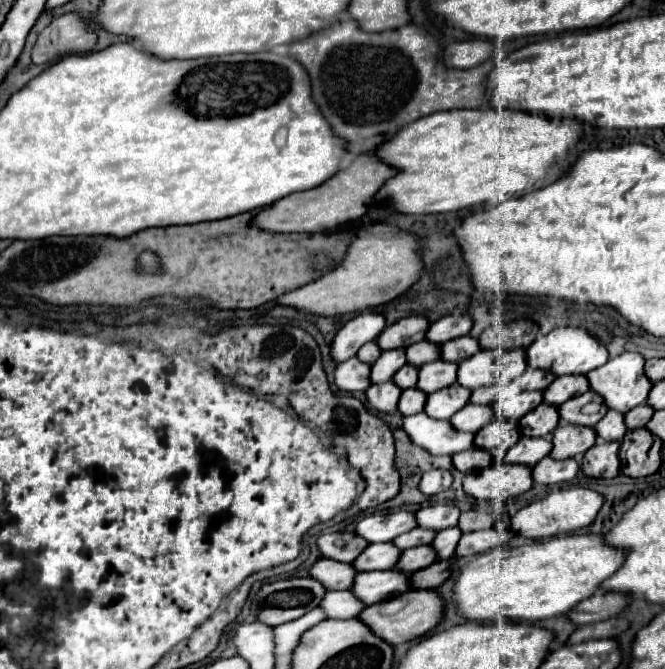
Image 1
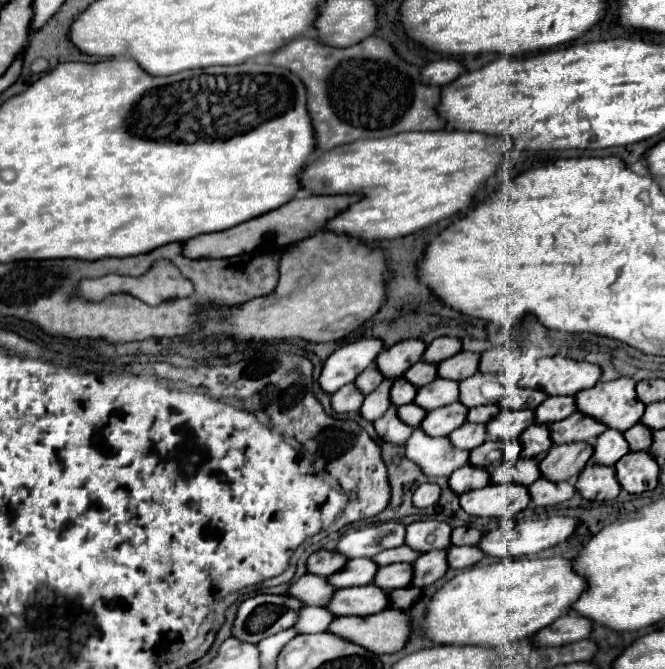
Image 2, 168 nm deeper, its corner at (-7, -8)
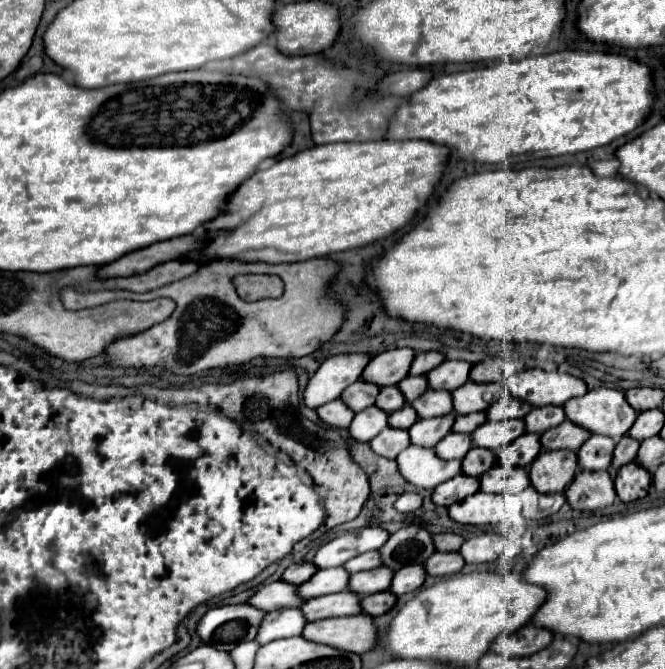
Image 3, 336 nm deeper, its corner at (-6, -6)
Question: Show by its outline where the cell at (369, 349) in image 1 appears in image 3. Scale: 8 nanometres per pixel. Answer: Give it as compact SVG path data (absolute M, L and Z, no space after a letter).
M359 379L353 385L349 385L341 393L341 397L357 413L357 411L363 411L363 409L371 407L375 403L375 395L377 393L379 393L379 387L375 383L367 383L367 381Z

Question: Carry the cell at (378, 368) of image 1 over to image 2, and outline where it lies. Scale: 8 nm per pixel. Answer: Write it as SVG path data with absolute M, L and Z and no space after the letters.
M384 379L384 381L380 383L380 387L364 399L364 403L362 403L362 407L360 407L360 415L362 415L366 421L374 423L376 419L380 419L380 417L386 413L386 409L390 407L390 397L388 397L388 389L390 389L390 387L392 387L392 381Z

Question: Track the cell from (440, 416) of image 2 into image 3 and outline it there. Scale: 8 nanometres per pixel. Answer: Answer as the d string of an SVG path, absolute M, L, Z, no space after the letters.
M455 413L431 419L417 419L417 423L413 423L413 427L409 429L411 443L421 447L435 447L435 443L439 443L439 439L443 439L443 435L451 431L453 423L455 423Z

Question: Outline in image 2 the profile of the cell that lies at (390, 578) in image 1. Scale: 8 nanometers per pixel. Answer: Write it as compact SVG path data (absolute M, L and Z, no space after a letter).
M376 585L338 589L332 595L332 601L328 601L326 605L326 609L330 609L334 617L374 615L386 607L388 607L388 593L384 589L378 589Z

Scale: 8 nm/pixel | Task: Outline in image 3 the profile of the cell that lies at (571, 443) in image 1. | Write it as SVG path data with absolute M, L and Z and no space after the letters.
M541 451L531 465L529 479L541 493L563 491L577 471L577 455L573 451Z

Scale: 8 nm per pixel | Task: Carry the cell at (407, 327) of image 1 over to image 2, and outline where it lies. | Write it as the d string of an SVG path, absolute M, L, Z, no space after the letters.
M406 339L396 343L390 349L384 349L376 357L376 367L380 369L382 377L386 379L398 379L402 377L416 361L422 359L426 345L420 339Z

